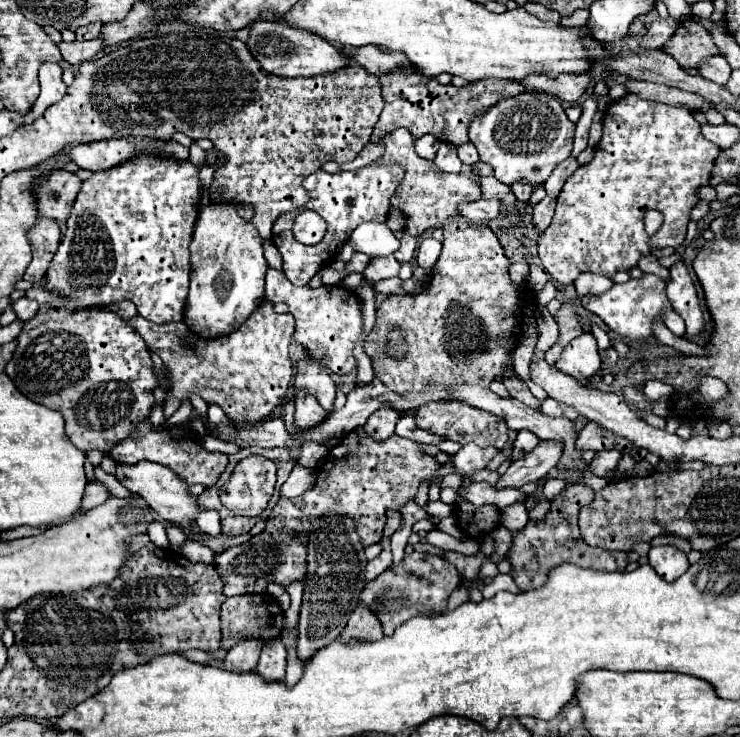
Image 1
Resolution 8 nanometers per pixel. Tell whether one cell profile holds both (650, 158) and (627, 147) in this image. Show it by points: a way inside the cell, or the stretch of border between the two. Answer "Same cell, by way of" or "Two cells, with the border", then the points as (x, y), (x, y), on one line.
Same cell, by way of (639, 153)

